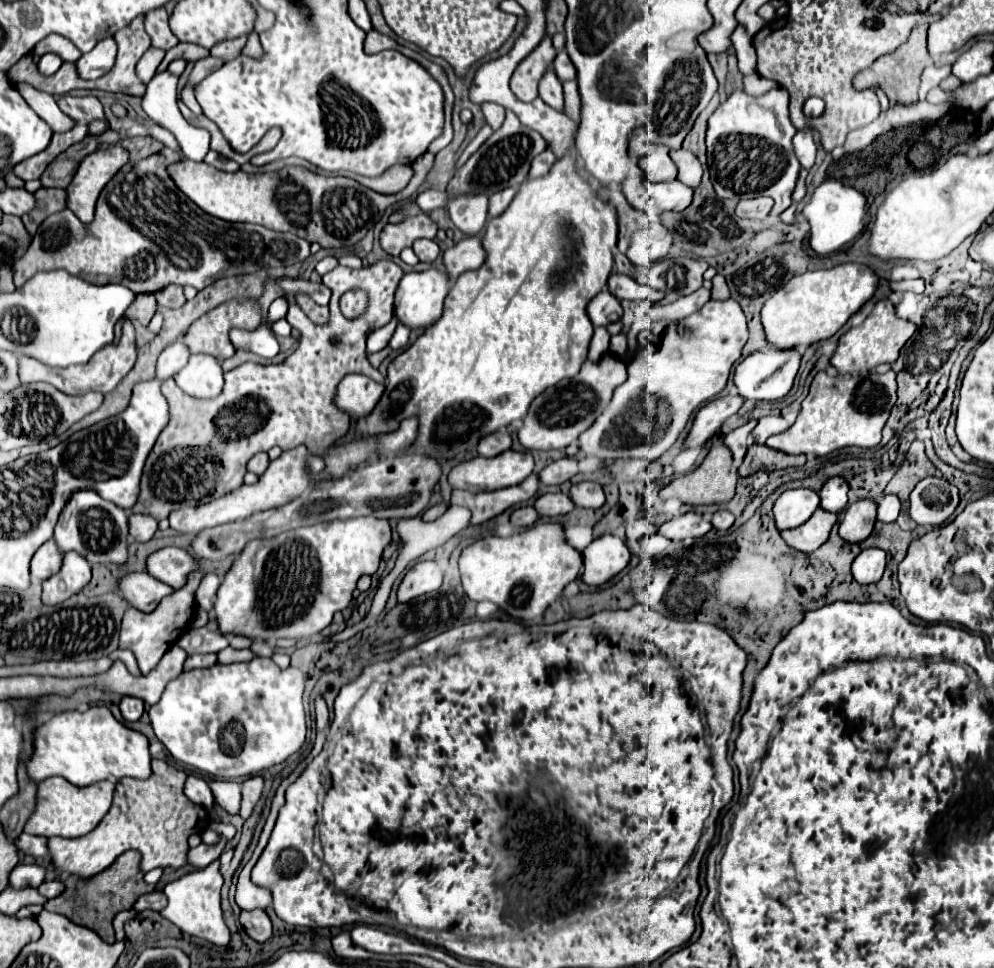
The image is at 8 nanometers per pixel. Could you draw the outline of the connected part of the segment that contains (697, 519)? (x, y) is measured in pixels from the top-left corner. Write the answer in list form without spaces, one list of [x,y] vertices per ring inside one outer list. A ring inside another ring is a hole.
[[[686,512],[658,528],[658,534],[670,538],[670,540],[684,540],[684,538],[700,538],[710,530],[710,522],[706,522],[696,512]]]

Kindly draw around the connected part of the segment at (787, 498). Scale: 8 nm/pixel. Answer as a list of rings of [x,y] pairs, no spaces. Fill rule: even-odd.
[[[798,488],[798,490],[786,490],[778,496],[774,504],[774,516],[778,530],[796,528],[804,524],[820,506],[818,492],[810,488]]]

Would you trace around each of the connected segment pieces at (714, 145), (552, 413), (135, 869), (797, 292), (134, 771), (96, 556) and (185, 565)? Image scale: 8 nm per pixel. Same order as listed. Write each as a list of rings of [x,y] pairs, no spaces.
[[[780,86],[758,98],[748,96],[744,90],[734,90],[708,118],[708,168],[720,198],[770,196],[778,206],[778,214],[792,204],[790,194],[796,186],[800,164],[792,150],[796,128],[790,122],[789,103],[789,93]]]
[[[604,356],[598,362],[584,362],[584,368],[572,378],[560,380],[556,386],[544,390],[532,400],[528,414],[524,416],[524,424],[518,430],[518,440],[526,450],[564,450],[568,444],[578,440],[586,428],[594,424],[594,420],[608,406],[614,388],[626,380],[626,364],[620,358]]]
[[[134,850],[120,854],[120,858],[116,858],[116,862],[108,866],[108,870],[92,878],[70,876],[68,880],[64,880],[64,884],[66,884],[66,890],[58,898],[48,900],[44,908],[50,912],[58,912],[72,922],[94,930],[108,944],[114,942],[114,930],[112,930],[114,916],[122,910],[130,910],[142,894],[154,890],[154,886],[144,882],[144,872],[140,870],[140,852],[134,852]]]
[[[844,262],[828,270],[814,270],[794,276],[780,288],[762,308],[762,324],[770,346],[780,350],[800,348],[830,338],[836,334],[846,320],[872,298],[878,286],[878,276],[872,268],[858,262]]]
[[[92,706],[86,712],[76,712],[76,710],[58,712],[48,722],[36,726],[32,736],[34,736],[32,738],[34,750],[32,750],[32,756],[26,760],[26,772],[28,772],[28,778],[36,784],[50,776],[62,776],[68,782],[72,782],[74,786],[88,786],[88,784],[108,780],[108,778],[116,778],[116,780],[120,780],[124,776],[148,778],[152,774],[148,738],[144,734],[120,724],[106,706]]]
[[[80,490],[72,494],[68,504],[60,512],[52,538],[62,552],[74,550],[80,556],[84,556],[90,564],[94,562],[122,564],[128,558],[128,512],[100,498],[94,490]]]
[[[160,548],[146,558],[146,572],[172,588],[182,588],[186,584],[186,576],[194,570],[196,564],[192,556],[182,548]]]

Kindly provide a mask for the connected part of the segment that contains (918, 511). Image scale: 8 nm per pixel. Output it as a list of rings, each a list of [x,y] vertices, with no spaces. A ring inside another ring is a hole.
[[[924,478],[910,494],[910,518],[916,524],[940,526],[956,510],[960,498],[958,488],[944,478]]]

